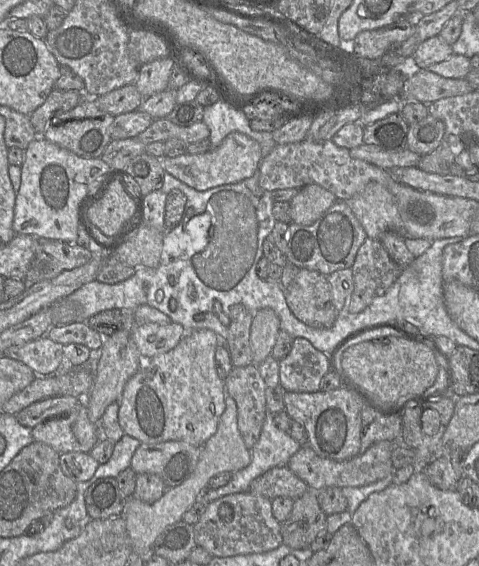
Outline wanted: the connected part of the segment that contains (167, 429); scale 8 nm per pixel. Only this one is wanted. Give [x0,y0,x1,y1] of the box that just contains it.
[118,329,226,447]

